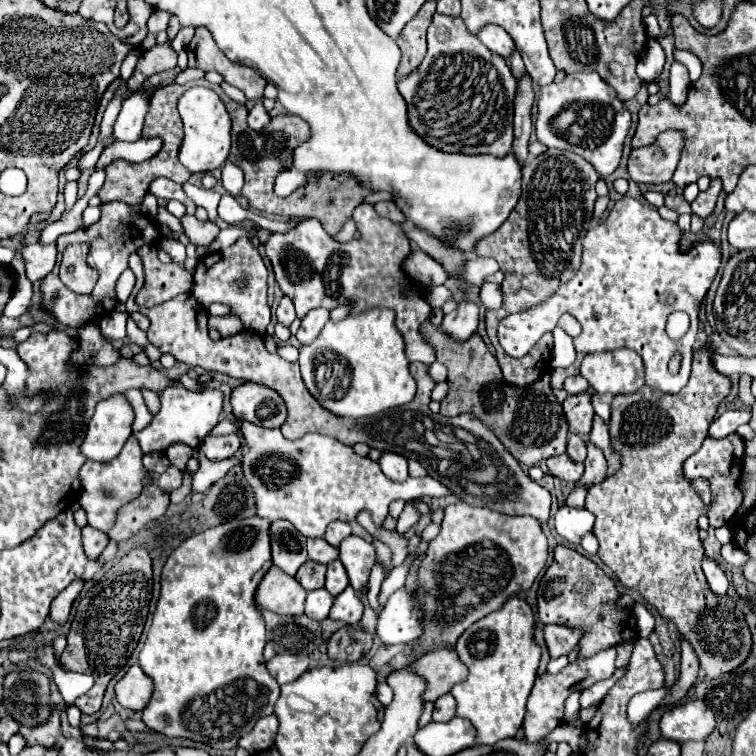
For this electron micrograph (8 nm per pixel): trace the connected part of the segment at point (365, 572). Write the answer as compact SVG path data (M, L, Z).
M350 535L340 543L340 561L344 563L350 585L356 593L362 593L362 587L368 583L370 569L376 563L376 553L372 543L366 543L362 537Z

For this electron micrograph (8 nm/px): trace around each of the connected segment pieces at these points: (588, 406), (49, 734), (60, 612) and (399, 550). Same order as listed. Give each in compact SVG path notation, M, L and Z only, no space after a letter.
M590 393L568 395L562 407L568 419L570 431L578 435L588 435L592 429L592 419L594 419L594 407L592 407Z
M54 707L52 709L52 719L46 719L38 727L20 727L20 735L24 735L28 745L42 743L42 745L50 747L60 735L60 709Z
M76 579L76 583L72 583L72 587L66 587L66 589L52 601L52 607L50 607L50 619L52 619L52 621L56 621L56 623L60 623L60 625L68 621L72 601L74 601L76 595L82 591L82 587L84 587L84 579Z
M378 531L374 537L390 545L390 549L392 549L392 563L394 565L400 565L406 559L406 555L408 555L408 541L406 541L404 535L400 535L398 531Z

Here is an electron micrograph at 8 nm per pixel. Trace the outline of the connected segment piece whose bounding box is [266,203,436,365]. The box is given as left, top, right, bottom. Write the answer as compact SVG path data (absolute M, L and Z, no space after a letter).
M370 203L356 207L354 221L362 233L360 241L336 243L322 229L318 219L304 219L288 233L270 235L266 241L266 253L272 261L282 293L294 301L300 319L310 309L334 309L346 301L354 301L352 313L366 311L368 307L390 307L396 311L396 325L404 335L408 359L422 361L426 365L434 363L436 355L432 345L424 335L420 335L420 325L428 319L432 307L424 299L424 287L410 281L402 271L404 259L410 255L410 241L404 235L402 225L380 217Z

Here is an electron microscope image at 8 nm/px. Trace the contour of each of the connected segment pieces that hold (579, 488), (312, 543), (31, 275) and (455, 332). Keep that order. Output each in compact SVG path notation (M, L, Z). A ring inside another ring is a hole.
M574 485L574 489L572 489L570 495L566 497L566 503L568 503L570 507L584 507L586 491L588 491L588 487L584 487L584 485Z
M308 539L308 557L316 563L328 565L330 561L338 559L338 547L326 543L326 539Z
M32 243L28 247L24 247L22 251L22 259L24 259L24 267L26 267L26 277L30 279L30 283L44 279L56 263L56 243Z
M462 299L458 307L442 321L442 329L458 341L464 341L472 333L476 333L476 327L478 327L478 307L470 299Z

